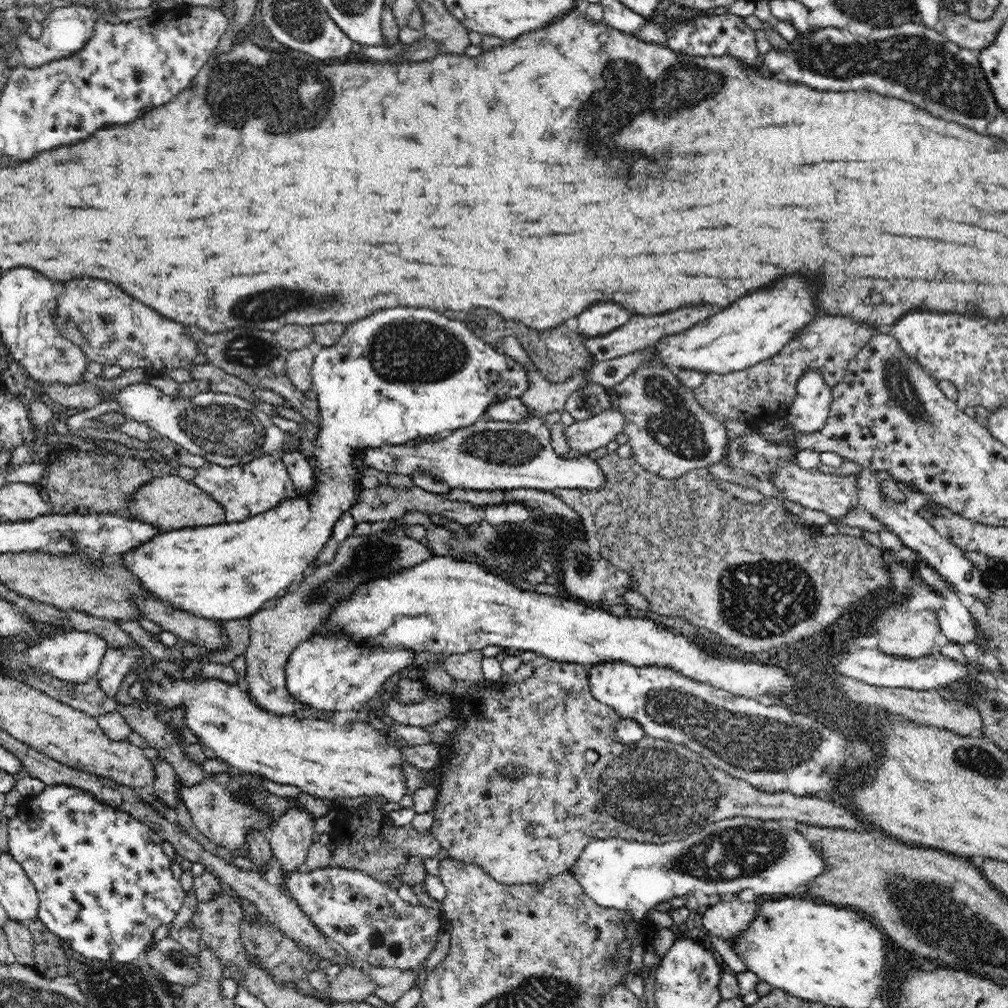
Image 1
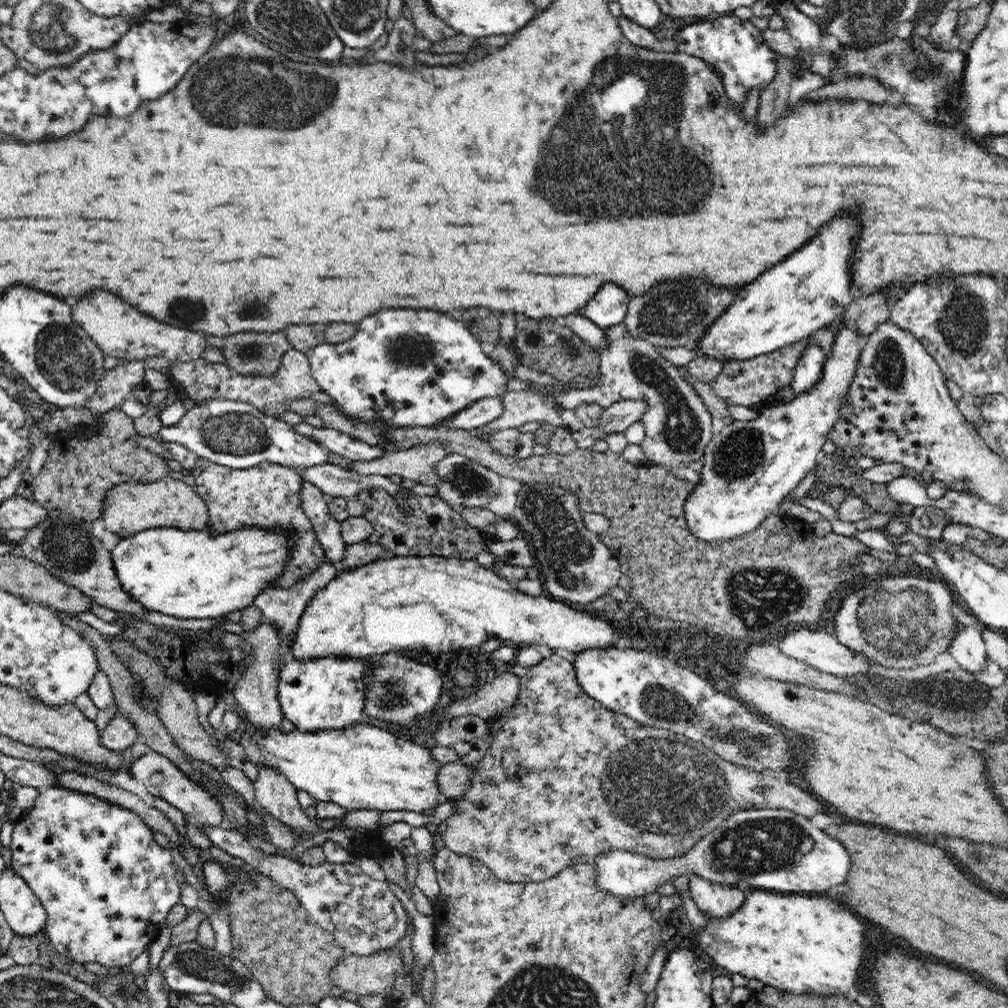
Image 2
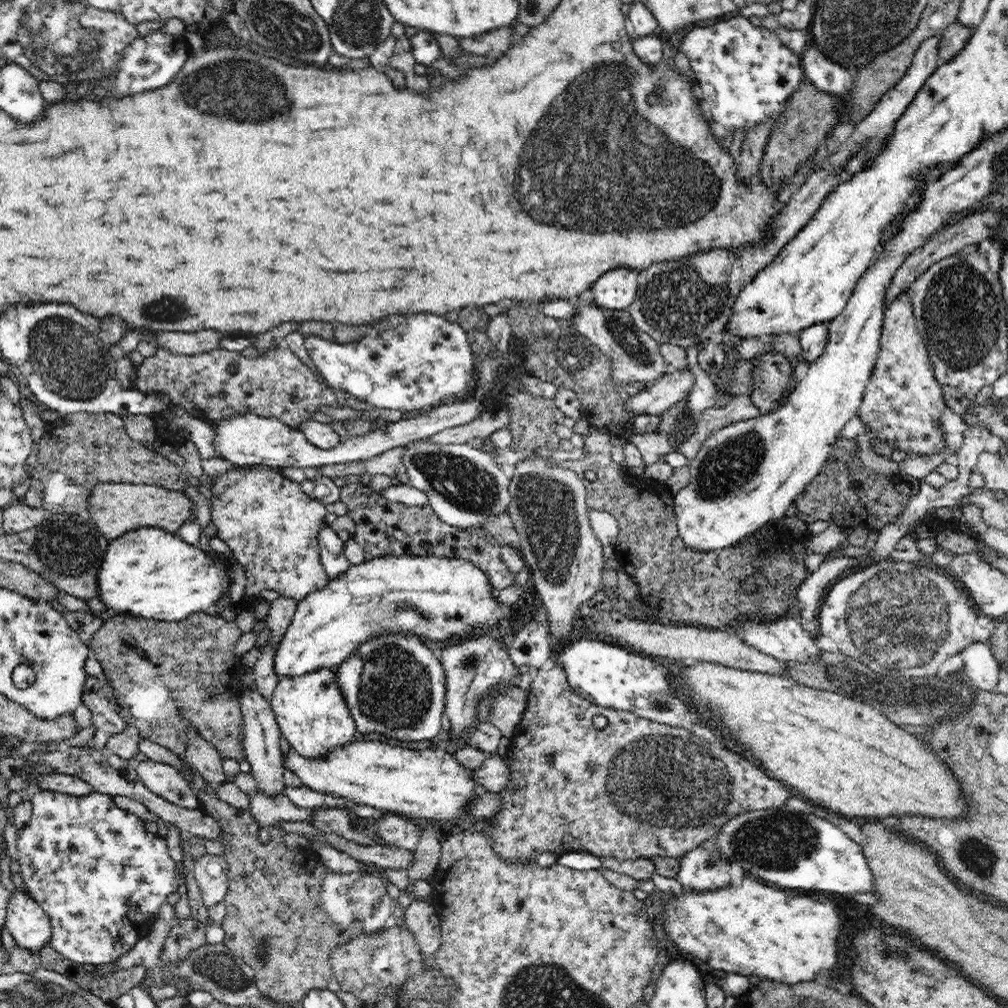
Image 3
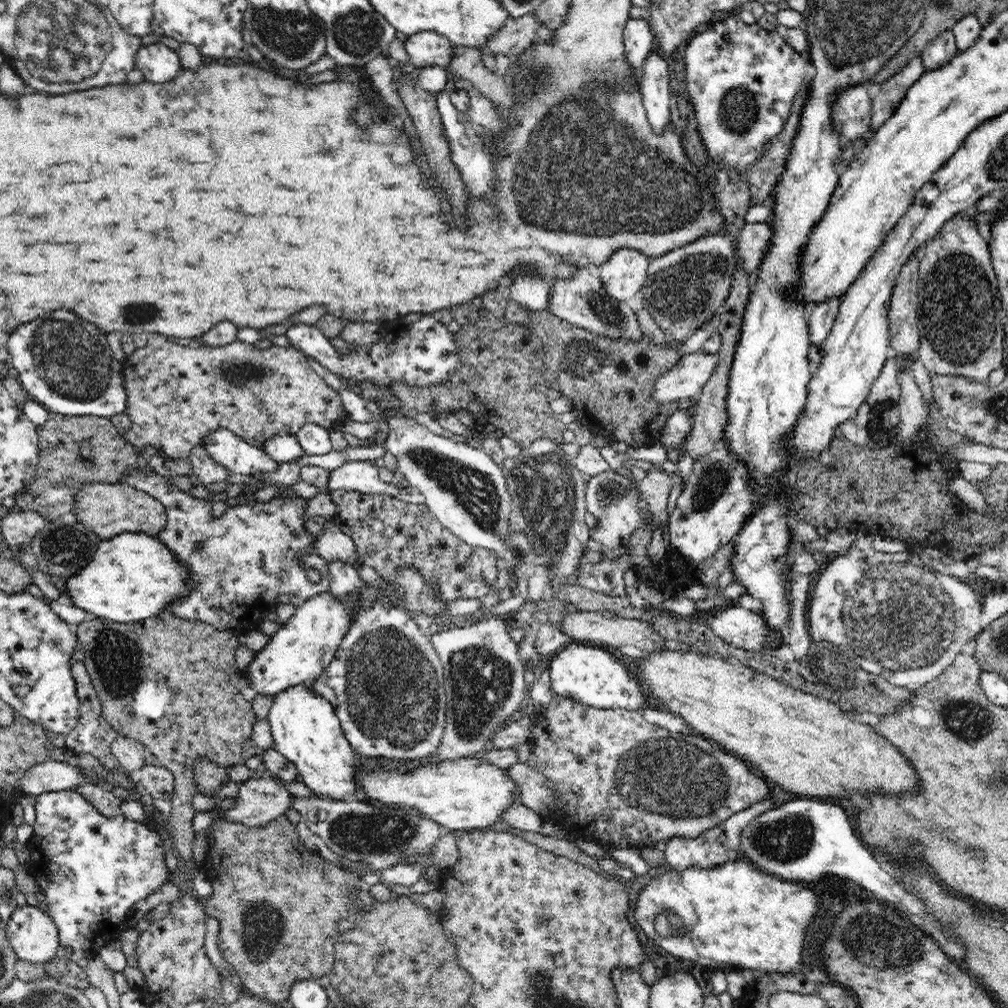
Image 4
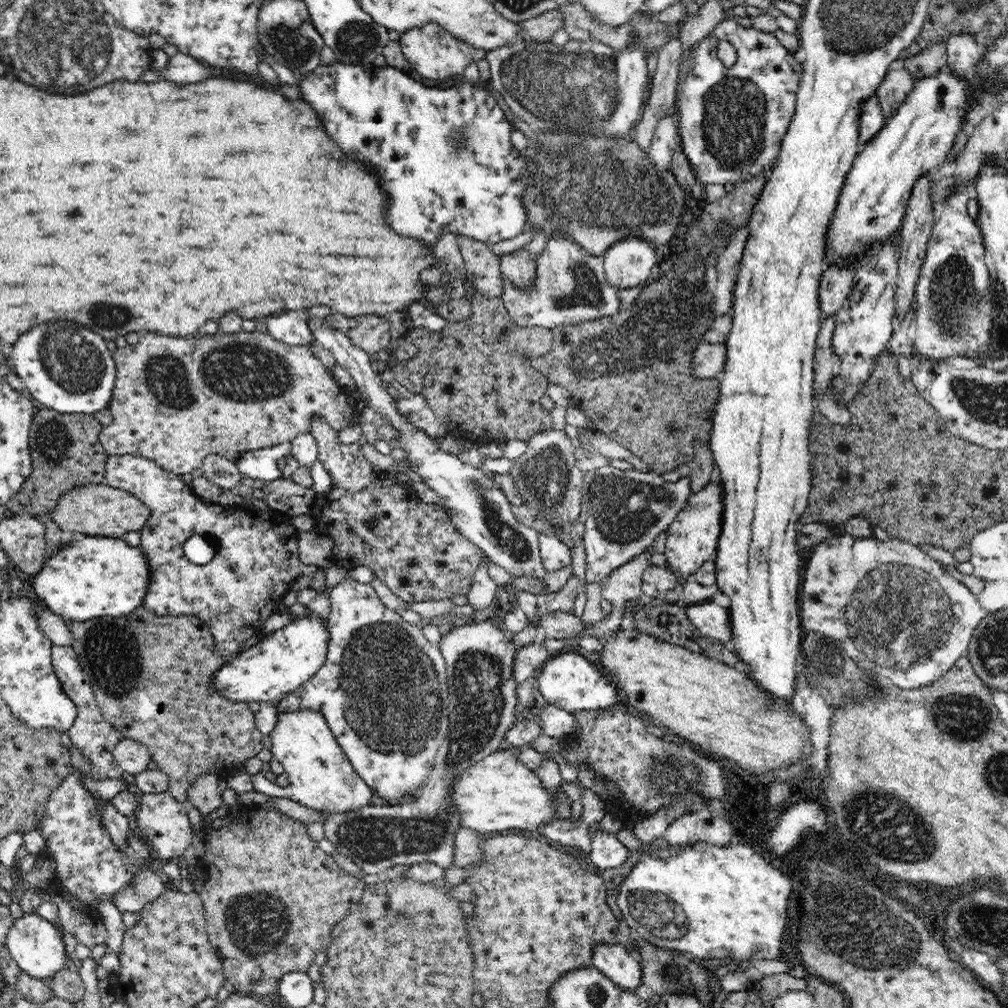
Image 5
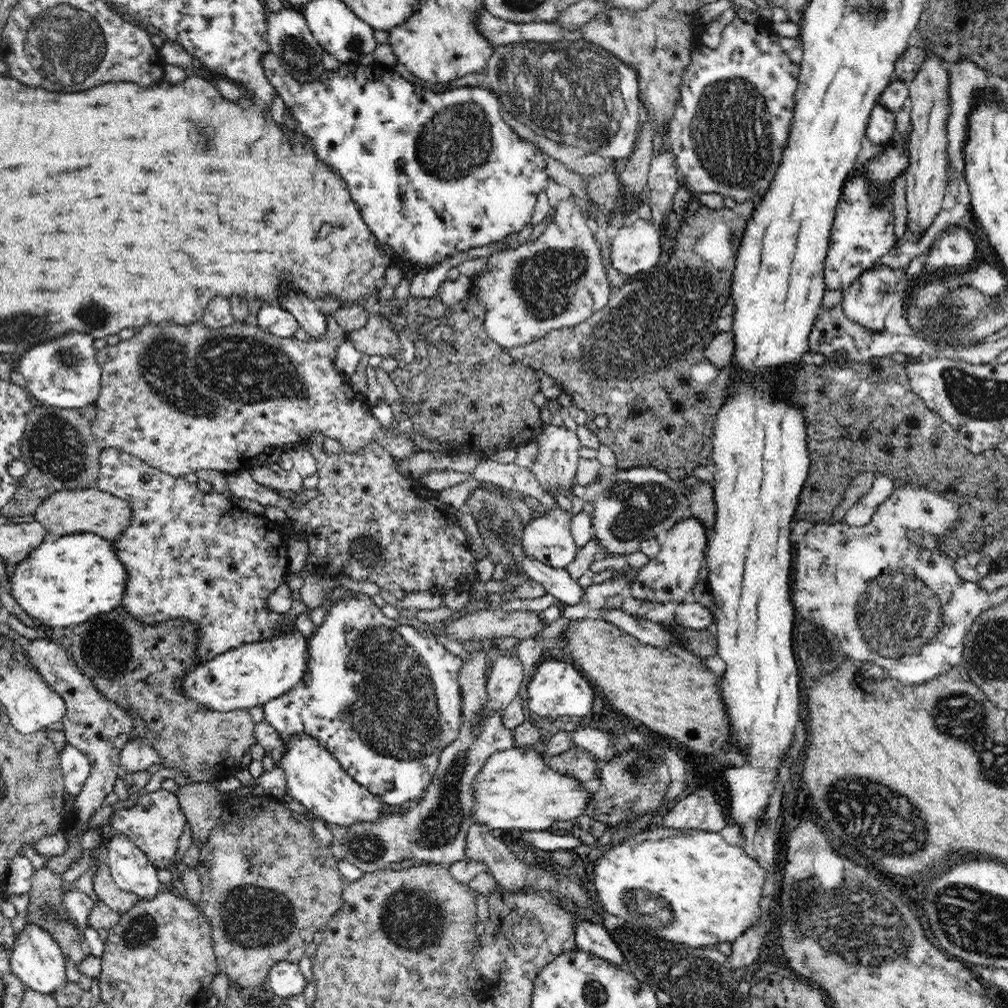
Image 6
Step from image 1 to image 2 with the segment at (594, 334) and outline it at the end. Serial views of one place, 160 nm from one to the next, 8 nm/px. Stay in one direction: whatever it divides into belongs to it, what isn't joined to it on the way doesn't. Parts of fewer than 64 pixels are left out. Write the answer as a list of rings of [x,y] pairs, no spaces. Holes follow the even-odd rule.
[[[608,284],[604,292],[596,292],[596,296],[586,304],[582,313],[596,326],[606,329],[623,322],[628,302],[628,296],[624,296],[620,288],[612,288],[612,284]]]

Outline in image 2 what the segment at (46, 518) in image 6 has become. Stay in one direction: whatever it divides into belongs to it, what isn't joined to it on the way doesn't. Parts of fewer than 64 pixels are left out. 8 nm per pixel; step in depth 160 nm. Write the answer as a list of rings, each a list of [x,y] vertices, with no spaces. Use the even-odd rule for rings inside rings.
[[[172,477],[151,483],[122,483],[107,490],[102,518],[106,533],[134,535],[158,527],[194,530],[210,526],[206,504],[194,487]]]

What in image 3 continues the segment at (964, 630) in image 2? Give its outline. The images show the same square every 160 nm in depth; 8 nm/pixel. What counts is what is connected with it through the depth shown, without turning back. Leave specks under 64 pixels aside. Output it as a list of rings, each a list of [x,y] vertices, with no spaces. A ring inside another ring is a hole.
[[[974,642],[962,652],[962,655],[964,678],[977,689],[996,692],[1001,668],[988,644]]]

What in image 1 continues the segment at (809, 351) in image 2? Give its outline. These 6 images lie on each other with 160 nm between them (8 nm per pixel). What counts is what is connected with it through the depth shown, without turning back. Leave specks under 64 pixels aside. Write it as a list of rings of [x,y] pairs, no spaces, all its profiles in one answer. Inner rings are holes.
[[[815,370],[804,372],[798,382],[798,396],[786,412],[786,422],[804,434],[814,434],[827,422],[832,404],[832,387]]]

